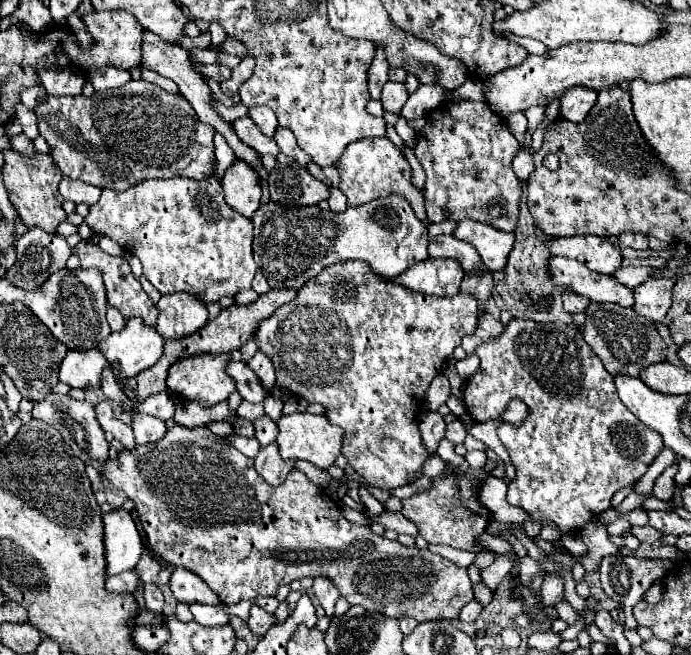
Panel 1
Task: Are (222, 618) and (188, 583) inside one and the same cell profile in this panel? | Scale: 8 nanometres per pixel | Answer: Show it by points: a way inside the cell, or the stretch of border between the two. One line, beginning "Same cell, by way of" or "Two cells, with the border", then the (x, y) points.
Two cells, with the border (188, 605), (194, 603), (206, 604), (211, 606), (220, 605)

